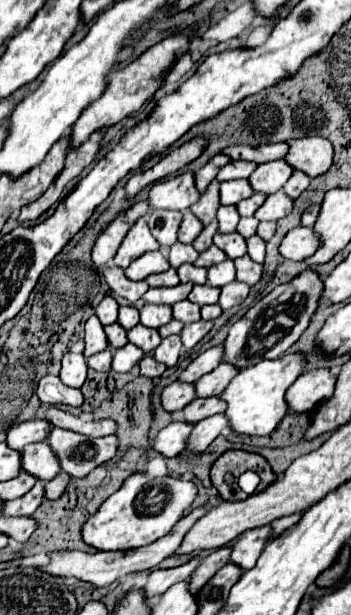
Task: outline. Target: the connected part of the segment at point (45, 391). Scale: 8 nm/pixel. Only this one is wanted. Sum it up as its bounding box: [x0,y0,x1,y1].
[37,377,83,407]

